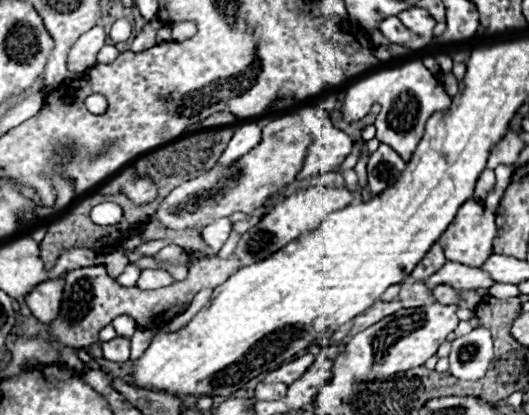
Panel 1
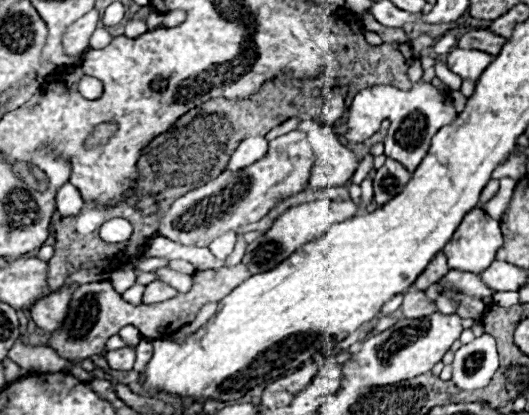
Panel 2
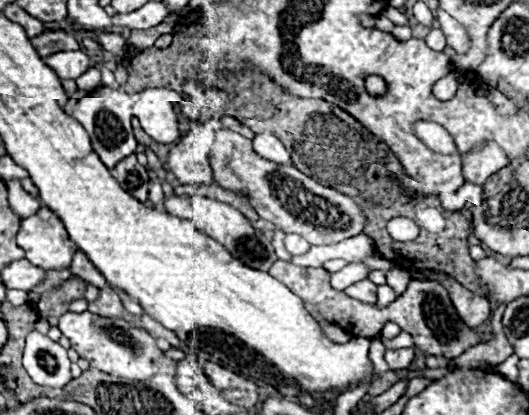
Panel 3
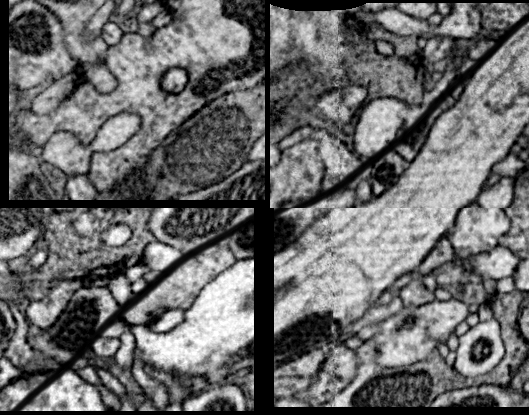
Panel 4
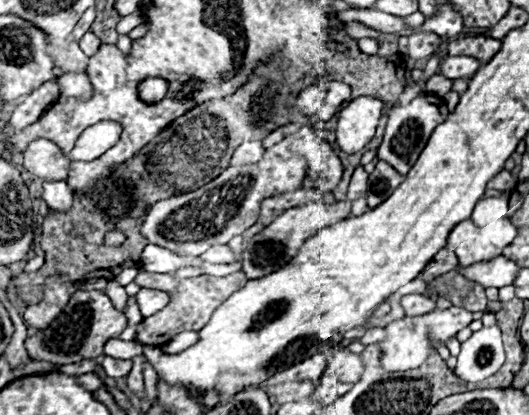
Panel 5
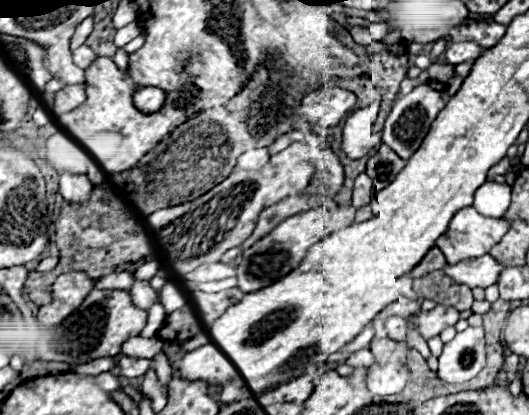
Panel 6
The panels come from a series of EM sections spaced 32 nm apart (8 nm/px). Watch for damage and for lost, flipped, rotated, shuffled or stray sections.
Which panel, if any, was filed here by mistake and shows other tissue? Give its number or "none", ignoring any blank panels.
none

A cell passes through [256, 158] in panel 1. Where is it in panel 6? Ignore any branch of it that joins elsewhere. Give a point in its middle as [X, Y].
[175, 242]

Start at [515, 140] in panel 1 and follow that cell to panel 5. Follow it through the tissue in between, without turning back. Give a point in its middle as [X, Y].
[506, 181]

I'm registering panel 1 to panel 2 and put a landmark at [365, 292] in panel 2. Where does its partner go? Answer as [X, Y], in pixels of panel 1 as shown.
[361, 282]

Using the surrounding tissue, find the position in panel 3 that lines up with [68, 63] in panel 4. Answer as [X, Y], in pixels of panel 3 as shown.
[481, 69]

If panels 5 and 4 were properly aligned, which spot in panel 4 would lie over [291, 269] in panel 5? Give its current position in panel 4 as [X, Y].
[302, 246]

